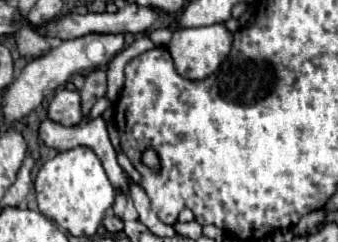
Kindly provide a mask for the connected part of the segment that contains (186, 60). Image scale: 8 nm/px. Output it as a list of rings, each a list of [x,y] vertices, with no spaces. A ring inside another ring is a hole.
[[[209,25],[209,27],[195,27],[195,29],[177,29],[173,31],[173,39],[167,45],[173,63],[175,63],[175,71],[185,77],[185,79],[205,79],[209,75],[213,75],[221,61],[227,57],[229,49],[231,49],[231,33],[223,27],[223,25]]]

